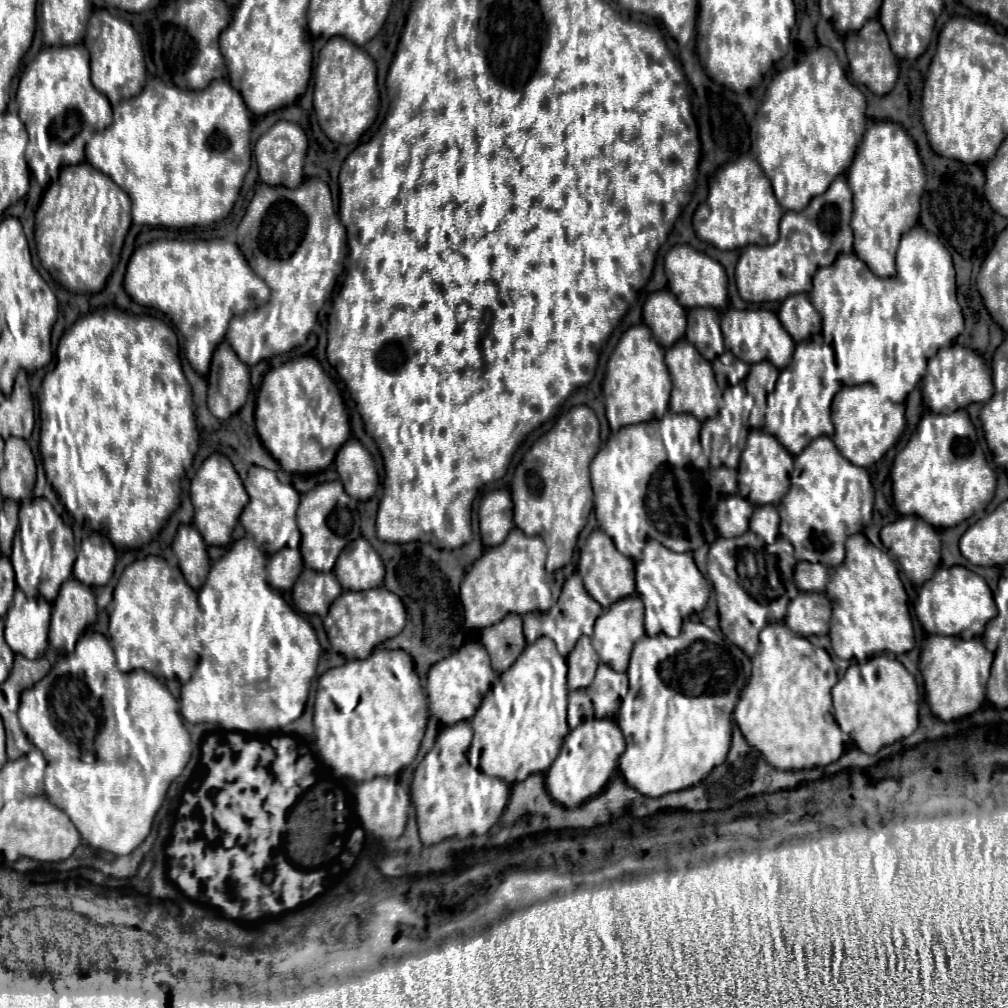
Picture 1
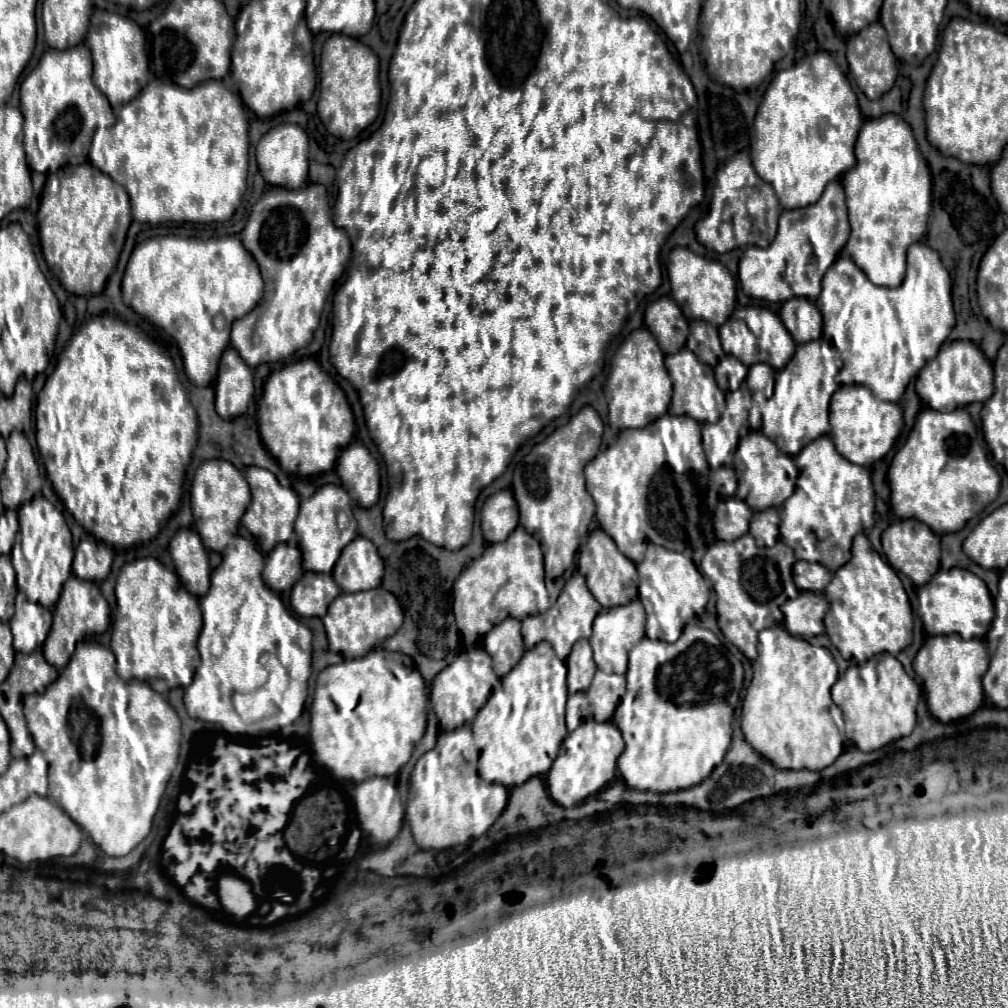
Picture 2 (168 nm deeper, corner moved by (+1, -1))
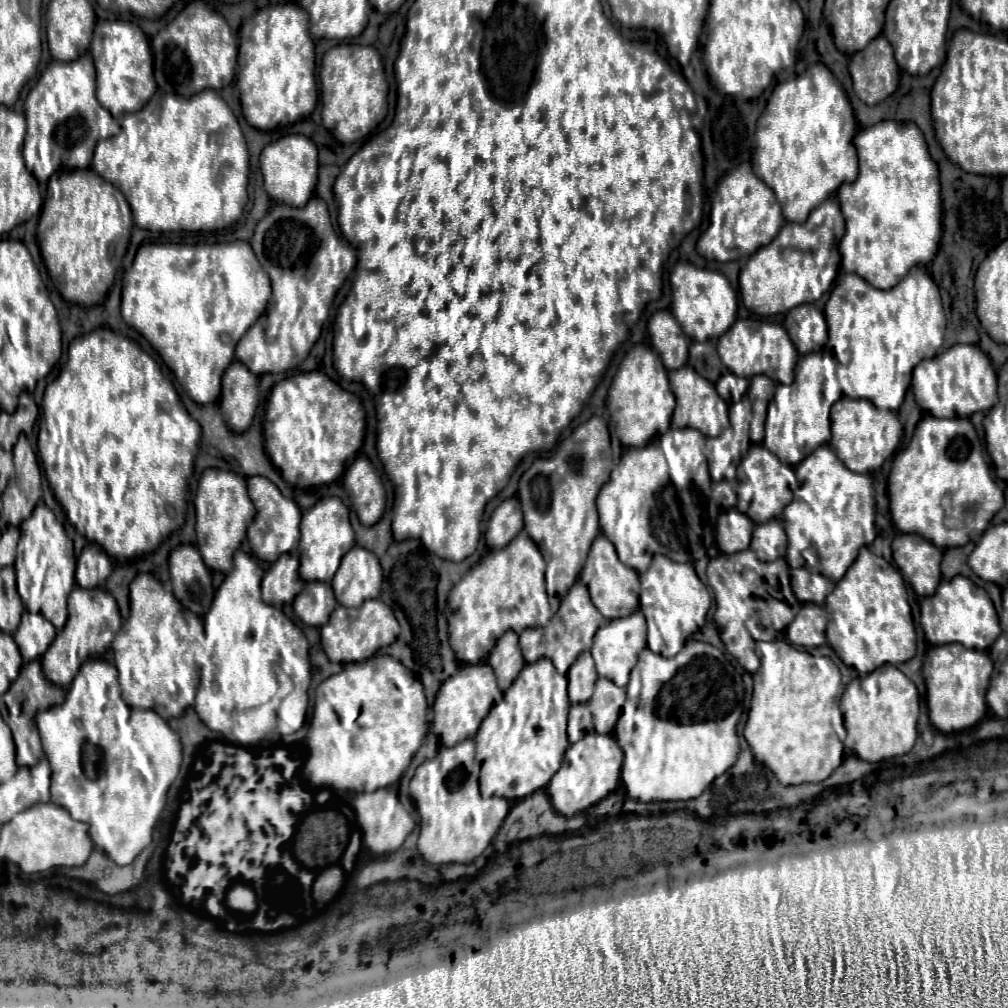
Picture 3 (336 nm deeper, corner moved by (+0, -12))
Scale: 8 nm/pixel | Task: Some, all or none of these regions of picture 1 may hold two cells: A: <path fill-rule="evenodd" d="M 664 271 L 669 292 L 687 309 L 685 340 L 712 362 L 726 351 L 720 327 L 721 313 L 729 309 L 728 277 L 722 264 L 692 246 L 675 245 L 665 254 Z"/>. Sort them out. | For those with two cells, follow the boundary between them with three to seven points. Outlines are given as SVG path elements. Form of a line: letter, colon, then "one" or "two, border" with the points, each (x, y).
A: two, border (687, 310), (694, 307), (711, 307), (720, 313)

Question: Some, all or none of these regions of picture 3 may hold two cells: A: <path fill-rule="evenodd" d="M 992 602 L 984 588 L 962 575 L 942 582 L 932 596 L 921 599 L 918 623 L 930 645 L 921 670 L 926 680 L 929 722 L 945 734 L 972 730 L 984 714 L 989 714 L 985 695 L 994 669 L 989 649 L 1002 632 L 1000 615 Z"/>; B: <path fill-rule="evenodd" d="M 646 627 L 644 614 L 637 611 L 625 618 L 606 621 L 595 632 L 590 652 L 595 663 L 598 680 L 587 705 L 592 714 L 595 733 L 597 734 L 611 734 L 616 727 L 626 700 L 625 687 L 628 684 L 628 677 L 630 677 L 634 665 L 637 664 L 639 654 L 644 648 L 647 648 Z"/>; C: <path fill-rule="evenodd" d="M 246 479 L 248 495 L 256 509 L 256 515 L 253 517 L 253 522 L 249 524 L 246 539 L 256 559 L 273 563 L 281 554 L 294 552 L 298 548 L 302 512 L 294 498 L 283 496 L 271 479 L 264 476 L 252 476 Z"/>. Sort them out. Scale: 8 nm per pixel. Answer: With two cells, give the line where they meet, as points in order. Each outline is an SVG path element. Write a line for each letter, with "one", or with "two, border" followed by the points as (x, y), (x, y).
A: two, border (930, 646), (956, 642), (968, 648), (988, 651)
B: two, border (598, 677), (606, 677), (617, 685), (624, 687)
C: one

